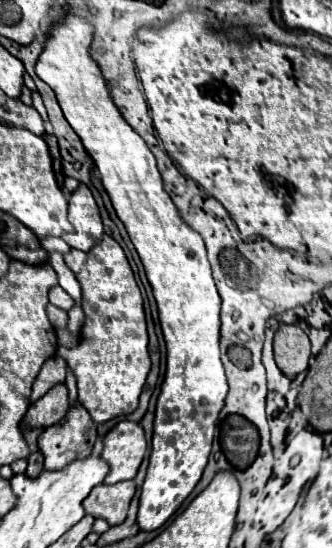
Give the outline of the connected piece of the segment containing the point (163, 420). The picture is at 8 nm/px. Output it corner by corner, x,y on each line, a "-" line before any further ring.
73,16
61,20
51,28
35,72
55,90
67,122
93,158
117,216
123,220
145,264
159,306
167,342
167,372
157,400
149,468
137,514
141,530
157,530
197,486
207,466
217,416
229,390
219,352
221,298
211,276
203,238
181,220
173,200
163,190
155,156
115,108
105,78
87,52
91,36
93,28
85,20

